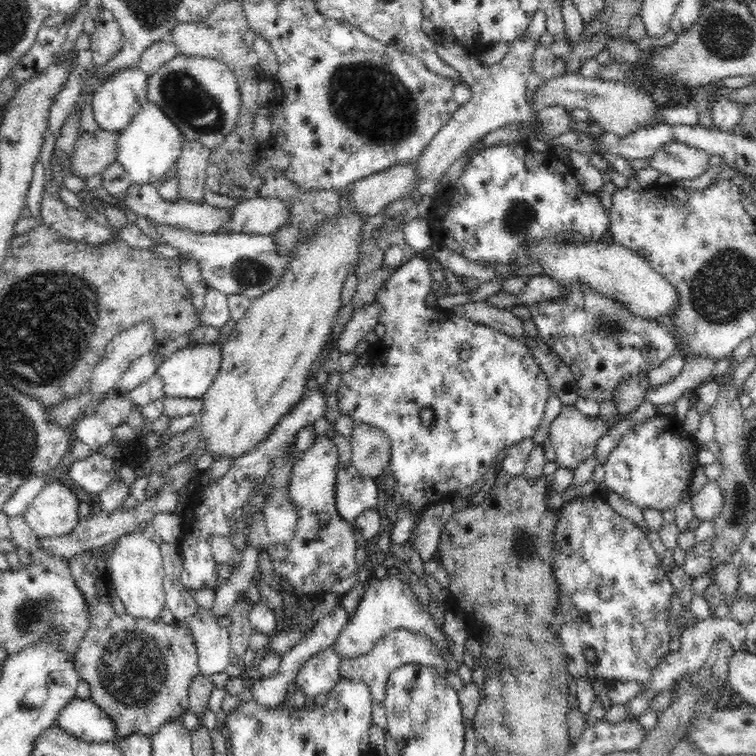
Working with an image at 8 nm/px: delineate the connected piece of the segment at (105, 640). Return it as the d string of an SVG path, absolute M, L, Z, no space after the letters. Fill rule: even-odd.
M101 548L84 550L82 554L74 556L69 563L76 586L85 598L89 614L89 627L75 652L75 658L73 660L74 668L76 669L79 678L84 679L84 681L90 685L92 692L91 700L116 724L116 733L119 740L131 736L136 732L151 738L158 732L158 729L164 727L164 724L170 723L173 719L181 718L183 714L189 710L189 689L196 676L201 674L200 667L198 666L198 653L196 653L196 645L194 645L194 637L192 637L192 630L184 621L176 621L174 624L170 625L164 623L161 618L160 620L156 620L156 622L150 622L147 618L130 616L125 611L125 606L121 602L115 589L112 587L107 571L107 561L100 556L100 551Z

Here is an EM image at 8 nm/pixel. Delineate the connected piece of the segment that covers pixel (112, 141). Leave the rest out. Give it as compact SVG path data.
M97 129L94 132L82 132L70 154L72 174L88 178L101 174L118 156L118 136L120 131Z

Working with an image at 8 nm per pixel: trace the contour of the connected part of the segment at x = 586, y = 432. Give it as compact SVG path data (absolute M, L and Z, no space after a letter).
M575 405L563 406L550 424L546 439L555 450L557 466L574 470L594 454L598 440L610 427L598 416L587 418Z

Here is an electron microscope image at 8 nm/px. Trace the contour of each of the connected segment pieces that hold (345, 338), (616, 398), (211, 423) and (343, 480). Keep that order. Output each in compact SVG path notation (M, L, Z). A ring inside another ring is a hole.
M372 302L360 310L354 312L352 320L346 324L340 339L337 341L338 350L342 354L352 354L358 342L363 340L373 329L376 329L379 324L379 316L381 306L377 302Z
M648 374L634 375L622 379L613 392L613 402L617 406L619 415L627 416L628 413L636 410L644 401L649 387Z
M344 206L337 216L330 223L324 222L320 225L319 230L308 240L299 243L294 249L290 250L293 252L293 260L289 265L289 268L285 271L285 276L282 276L280 284L251 300L250 308L246 311L244 318L239 320L235 325L235 328L228 338L228 342L223 345L222 358L220 364L220 370L214 379L214 382L209 386L209 389L201 396L203 409L200 412L201 422L200 422L200 438L206 444L206 451L214 460L218 460L220 456L225 456L226 458L231 458L233 463L236 458L252 452L254 448L258 448L258 444L262 442L265 438L268 438L270 432L274 430L274 427L282 418L284 414L288 414L290 408L302 399L307 394L306 384L309 378L312 378L311 368L315 363L315 360L321 355L322 349L326 347L331 336L332 328L334 328L334 322L337 319L340 308L342 308L341 303L341 292L344 286L344 281L350 276L350 273L354 272L354 267L360 264L360 248L362 244L359 244L359 239L361 238L361 231L364 221L364 214L356 213L349 209L348 206Z
M352 464L337 465L336 508L339 515L354 524L365 510L378 506L379 479L363 478Z

